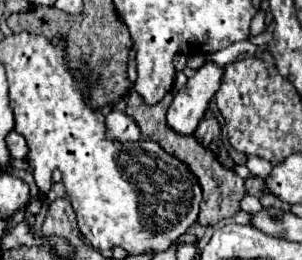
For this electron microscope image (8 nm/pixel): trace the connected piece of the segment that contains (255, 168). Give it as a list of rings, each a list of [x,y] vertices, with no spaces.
[[[248,158],[246,166],[248,166],[248,170],[250,170],[254,176],[260,176],[262,180],[268,180],[268,178],[272,176],[272,166],[270,166],[270,162],[266,162],[266,160],[262,160],[262,158]]]

